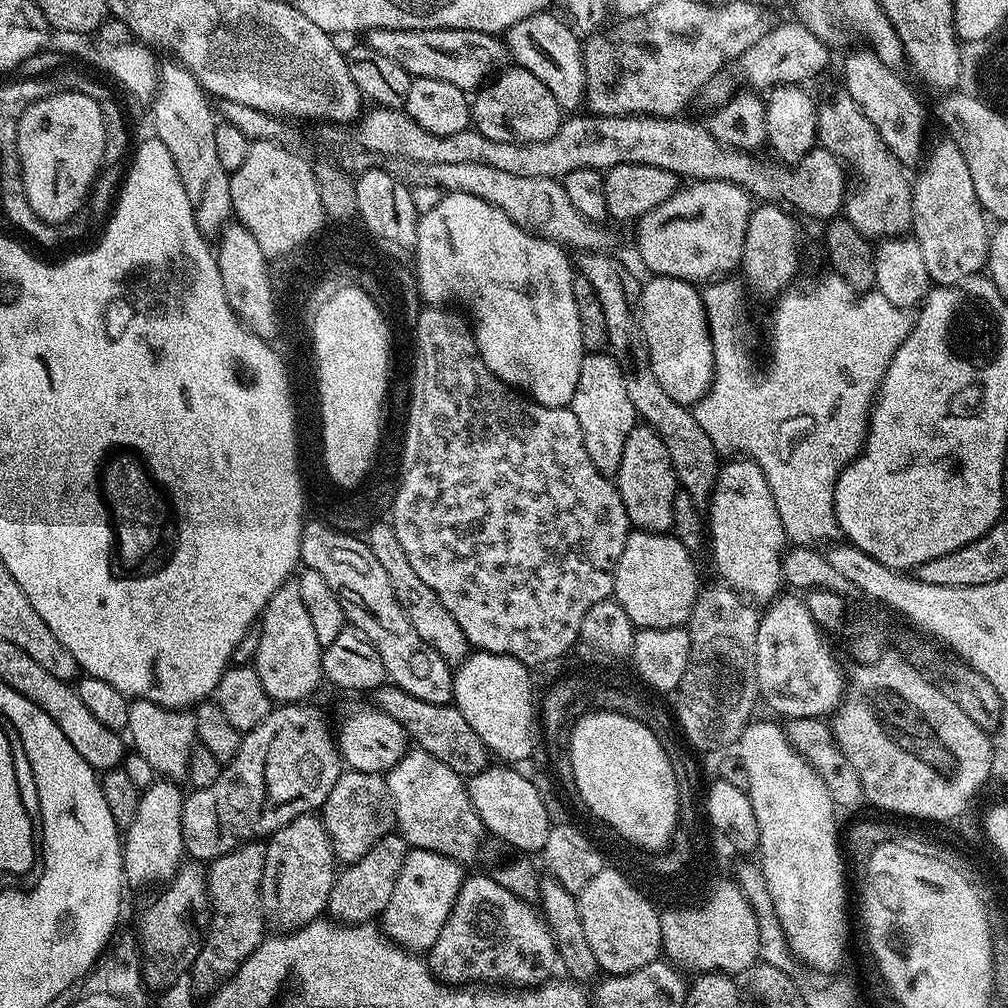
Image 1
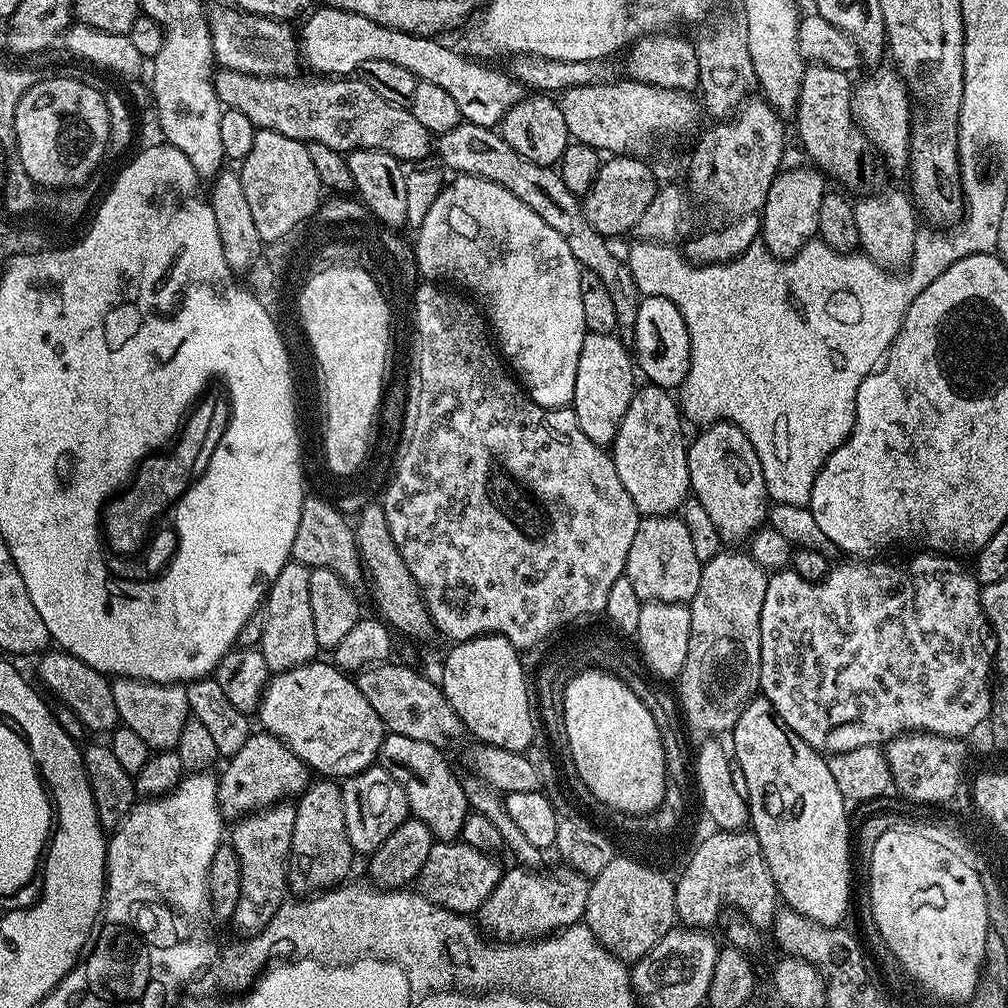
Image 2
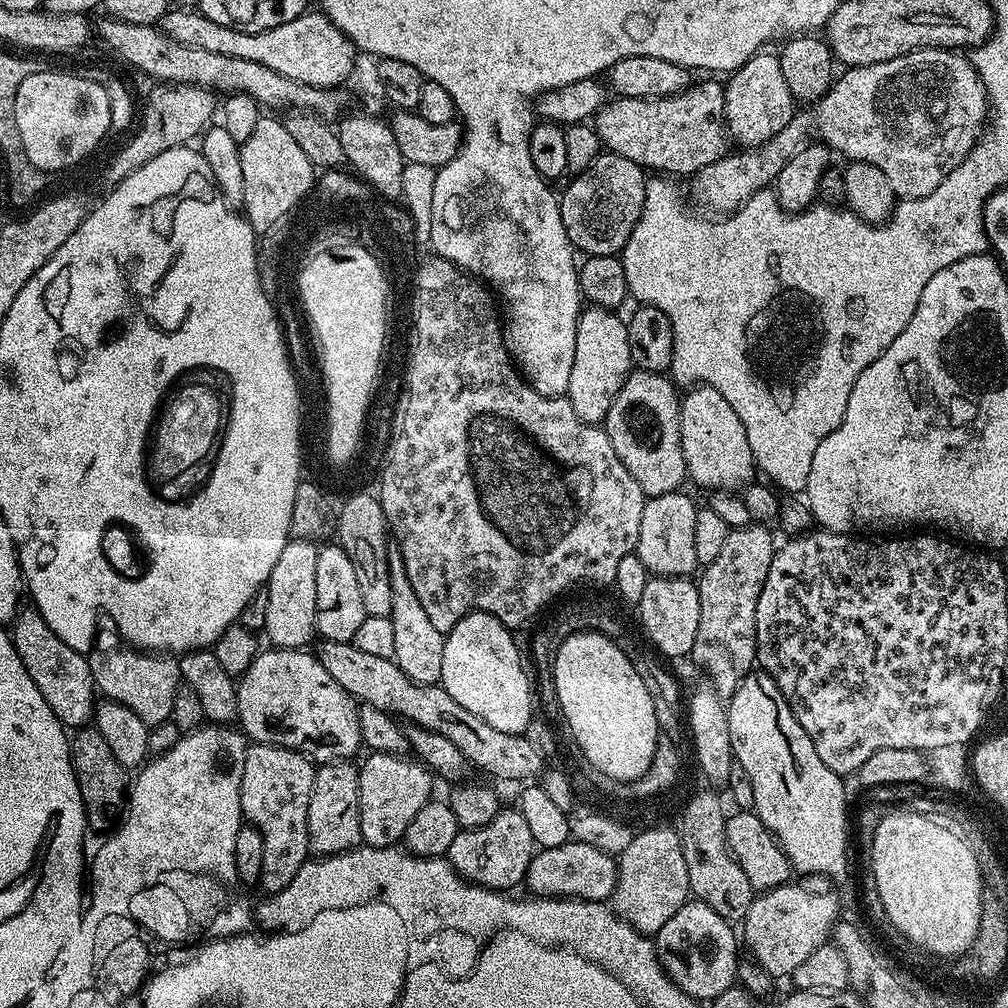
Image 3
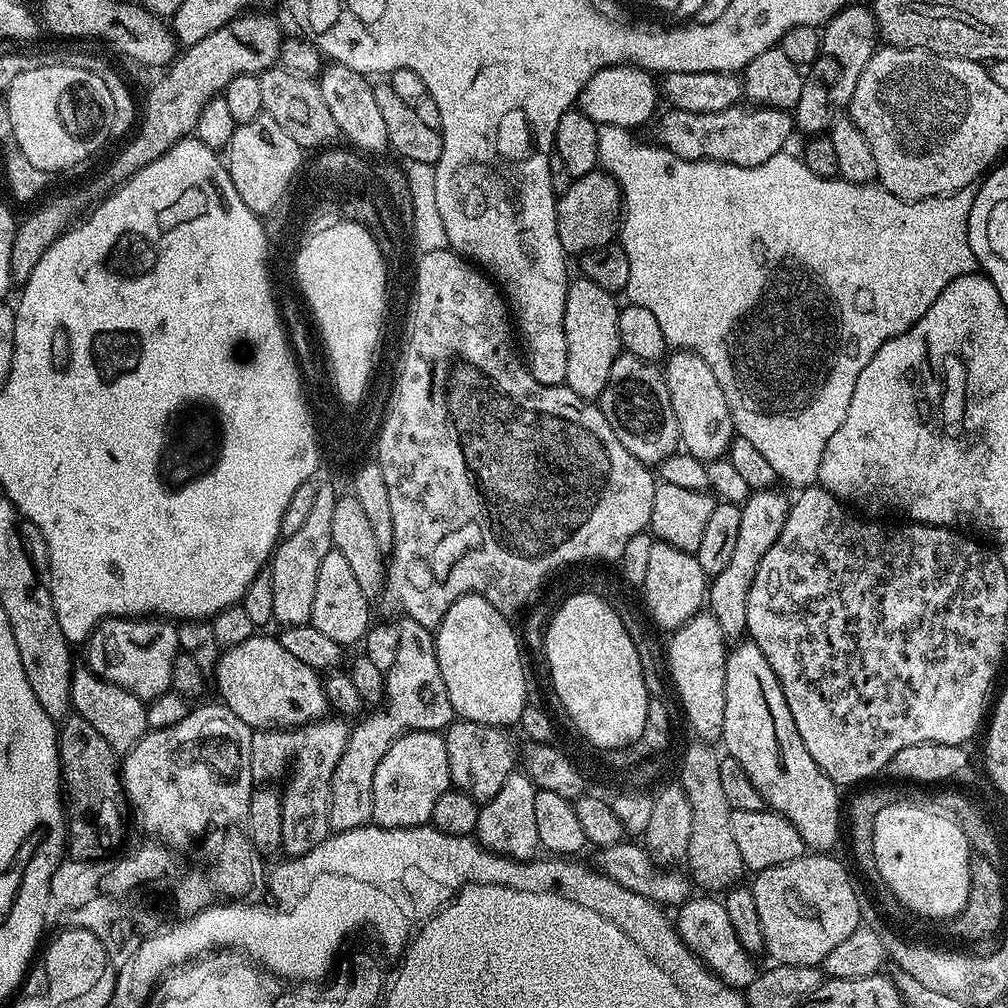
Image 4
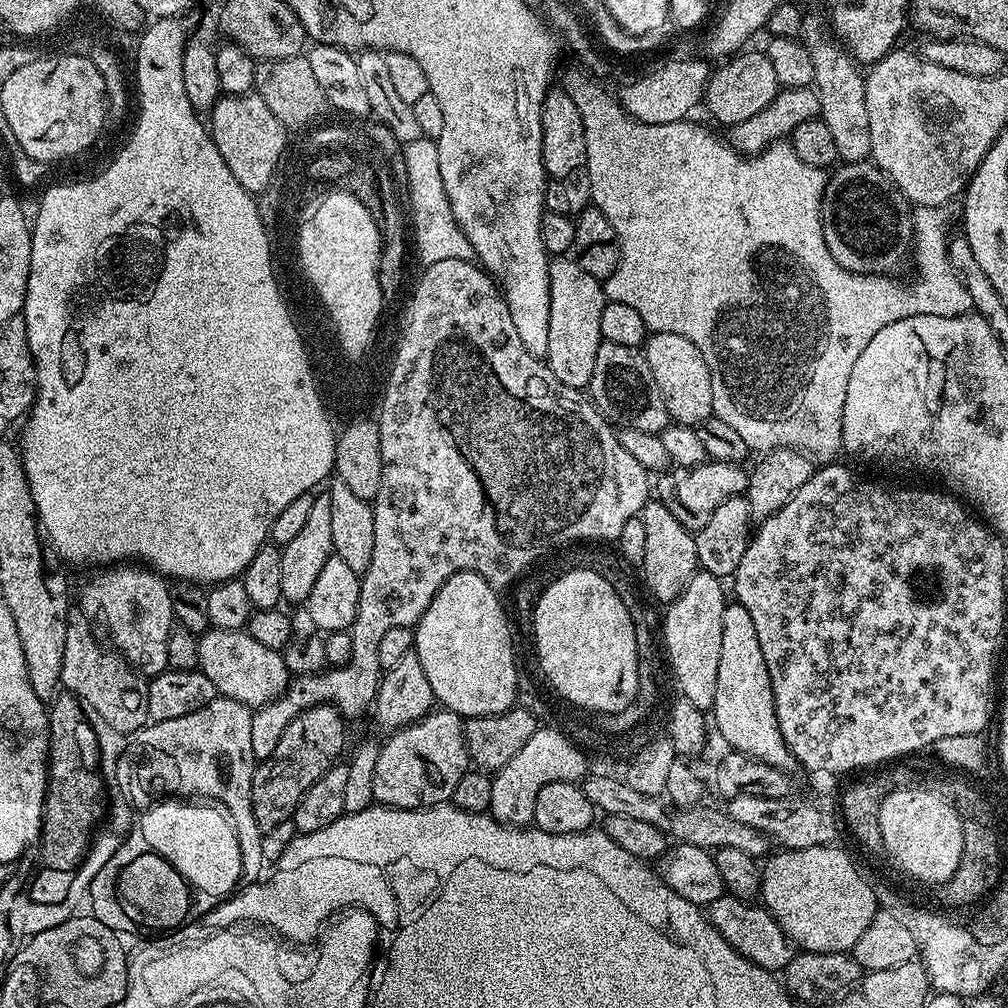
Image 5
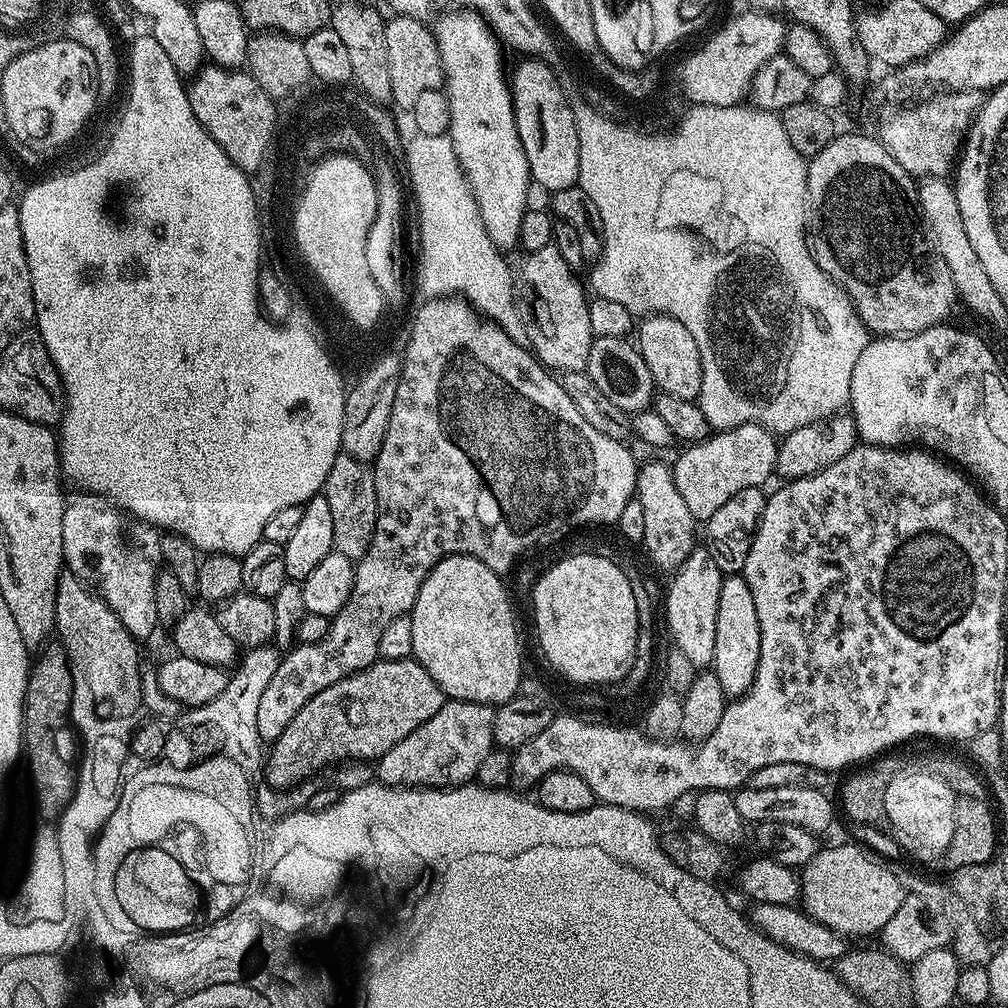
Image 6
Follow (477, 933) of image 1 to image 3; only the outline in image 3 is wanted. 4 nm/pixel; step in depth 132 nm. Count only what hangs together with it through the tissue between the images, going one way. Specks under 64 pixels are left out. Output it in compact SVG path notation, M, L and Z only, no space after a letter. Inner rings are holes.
M569 842L559 844L553 848L540 848L532 857L526 875L526 885L529 893L537 897L565 897L581 902L597 902L596 900L607 901L616 888L617 861L609 853L598 850L589 844L577 844Z

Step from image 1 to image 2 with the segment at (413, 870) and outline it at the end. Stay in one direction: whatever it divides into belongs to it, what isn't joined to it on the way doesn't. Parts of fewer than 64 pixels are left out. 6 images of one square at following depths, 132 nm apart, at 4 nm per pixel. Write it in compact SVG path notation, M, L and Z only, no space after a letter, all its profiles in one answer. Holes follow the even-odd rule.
M463 842L433 843L418 877L418 888L430 902L457 914L479 913L482 902L490 898L494 886L498 886L502 867L489 853L466 846Z

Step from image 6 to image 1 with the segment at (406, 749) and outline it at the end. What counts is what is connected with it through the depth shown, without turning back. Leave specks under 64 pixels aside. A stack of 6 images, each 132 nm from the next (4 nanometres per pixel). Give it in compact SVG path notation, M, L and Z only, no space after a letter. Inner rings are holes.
M341 771L330 798L326 798L322 819L330 834L332 852L341 865L347 866L366 858L370 850L396 827L396 815L387 779L379 772Z

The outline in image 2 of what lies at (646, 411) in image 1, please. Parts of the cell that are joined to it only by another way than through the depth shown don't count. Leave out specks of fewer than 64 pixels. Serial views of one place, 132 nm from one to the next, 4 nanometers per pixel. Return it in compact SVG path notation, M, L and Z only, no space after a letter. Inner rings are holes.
M462 122L454 126L454 130L446 130L439 133L434 140L435 155L440 155L439 163L449 173L461 176L481 176L484 180L498 182L514 198L522 198L542 222L554 226L562 238L566 238L566 246L570 246L570 254L580 263L581 269L598 274L602 282L606 282L606 290L612 292L614 298L614 310L617 311L617 325L631 325L636 319L637 297L634 295L636 283L630 274L627 263L620 260L612 253L609 241L602 234L590 226L590 222L584 214L584 206L581 197L576 196L570 190L566 190L566 182L562 182L559 171L555 167L538 162L530 162L506 142L499 131L486 126L474 126Z

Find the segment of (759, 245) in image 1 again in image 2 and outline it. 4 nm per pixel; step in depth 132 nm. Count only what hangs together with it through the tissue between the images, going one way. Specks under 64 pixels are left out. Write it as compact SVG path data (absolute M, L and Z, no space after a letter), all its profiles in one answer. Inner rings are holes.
M815 166L781 171L766 194L764 210L760 216L760 236L770 255L778 260L790 260L817 235L818 210L826 193L825 173Z

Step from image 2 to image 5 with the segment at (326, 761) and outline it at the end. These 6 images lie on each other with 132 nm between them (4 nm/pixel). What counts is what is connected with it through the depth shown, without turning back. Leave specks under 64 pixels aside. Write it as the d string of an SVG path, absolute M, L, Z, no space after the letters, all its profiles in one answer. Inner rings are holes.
M209 627L198 639L199 671L214 682L217 693L225 700L237 700L247 708L258 709L284 694L290 683L290 673L283 655L270 646L262 646L247 630L227 632Z

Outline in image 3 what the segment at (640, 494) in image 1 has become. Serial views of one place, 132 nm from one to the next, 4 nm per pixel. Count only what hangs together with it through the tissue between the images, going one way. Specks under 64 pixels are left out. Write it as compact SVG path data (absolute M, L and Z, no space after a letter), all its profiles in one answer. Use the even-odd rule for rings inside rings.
M633 370L624 379L622 390L614 398L610 410L603 422L603 429L610 438L610 446L614 446L614 454L634 474L634 482L642 486L645 497L661 496L667 492L677 491L680 483L685 483L688 467L682 454L682 442L680 441L680 401L681 393L677 385L667 375L658 372L645 372Z

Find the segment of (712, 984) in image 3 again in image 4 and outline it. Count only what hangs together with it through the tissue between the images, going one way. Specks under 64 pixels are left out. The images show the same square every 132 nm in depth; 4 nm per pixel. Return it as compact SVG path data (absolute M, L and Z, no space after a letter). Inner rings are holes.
M693 895L679 905L677 916L674 916L676 932L690 946L693 954L708 965L708 969L718 978L722 978L732 988L737 990L747 989L750 982L758 975L758 967L754 961L753 953L744 947L744 943L734 934L734 926L730 926L730 918L726 915L723 899L711 900L711 895Z

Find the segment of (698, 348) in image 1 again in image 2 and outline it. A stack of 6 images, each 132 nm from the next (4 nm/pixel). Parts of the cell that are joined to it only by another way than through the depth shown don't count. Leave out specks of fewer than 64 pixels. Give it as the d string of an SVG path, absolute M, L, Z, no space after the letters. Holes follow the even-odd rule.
M643 297L637 303L636 319L632 330L632 336L636 339L634 364L642 373L643 379L647 383L657 384L659 388L679 389L680 383L684 381L690 370L692 347L690 346L690 334L686 330L686 322L682 318L678 306L674 306L674 302L670 302L670 298Z

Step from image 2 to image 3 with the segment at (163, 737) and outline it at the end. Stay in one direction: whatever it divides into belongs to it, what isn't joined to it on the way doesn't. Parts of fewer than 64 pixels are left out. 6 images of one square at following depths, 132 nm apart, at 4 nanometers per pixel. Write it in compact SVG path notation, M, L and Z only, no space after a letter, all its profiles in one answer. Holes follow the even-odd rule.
M131 646L116 648L99 656L96 650L87 653L90 674L101 697L128 706L150 726L156 726L172 715L174 694L181 687L180 662L172 654L145 654Z

